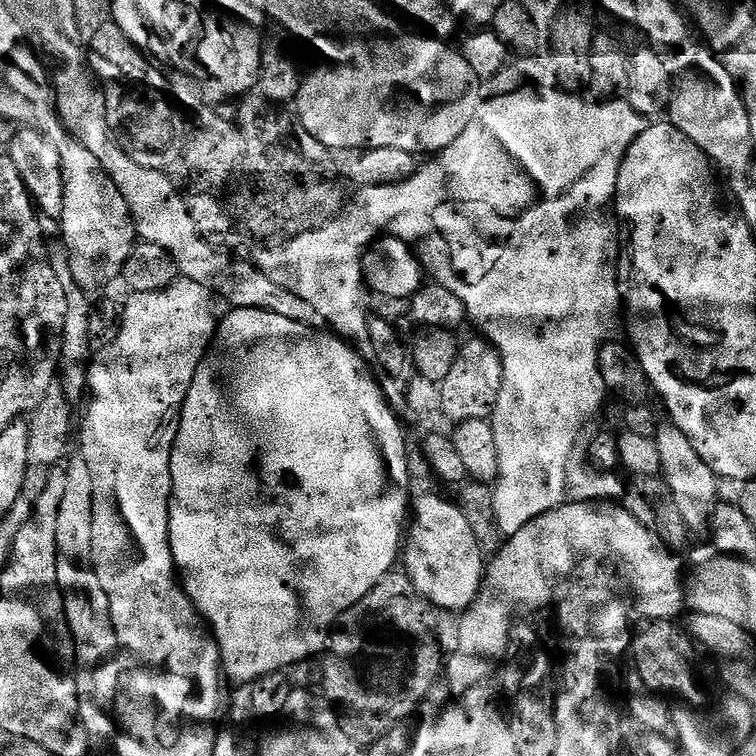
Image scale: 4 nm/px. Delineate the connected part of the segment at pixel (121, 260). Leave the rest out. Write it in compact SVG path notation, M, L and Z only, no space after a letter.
M75 138L55 141L62 164L64 179L64 205L60 215L60 230L68 248L68 261L74 282L85 290L100 288L124 271L126 258L137 243L136 226L126 206L126 198L114 186L110 174L102 170L102 162L86 150Z

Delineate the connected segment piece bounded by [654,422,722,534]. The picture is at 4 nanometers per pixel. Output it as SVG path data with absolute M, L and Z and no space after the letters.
M661 423L654 439L658 446L658 454L662 457L660 469L664 481L670 486L670 494L674 494L674 503L677 504L689 533L707 533L712 512L721 499L721 481L714 474L714 470L710 470L710 466L706 466L706 462L702 462L702 454L698 454L698 450L694 450L694 442L690 442L690 438L686 438L686 434L682 434L682 430L678 430L676 424Z

